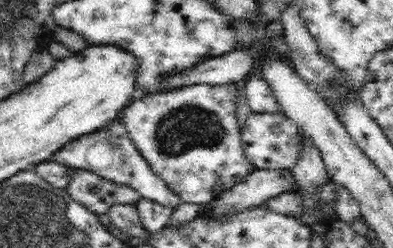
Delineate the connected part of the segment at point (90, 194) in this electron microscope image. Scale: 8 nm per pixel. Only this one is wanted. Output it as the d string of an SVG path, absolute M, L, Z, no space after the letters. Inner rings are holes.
M72 169L66 191L71 195L71 200L78 201L97 215L108 214L108 209L113 205L135 204L141 199L131 187L113 184L85 169Z

